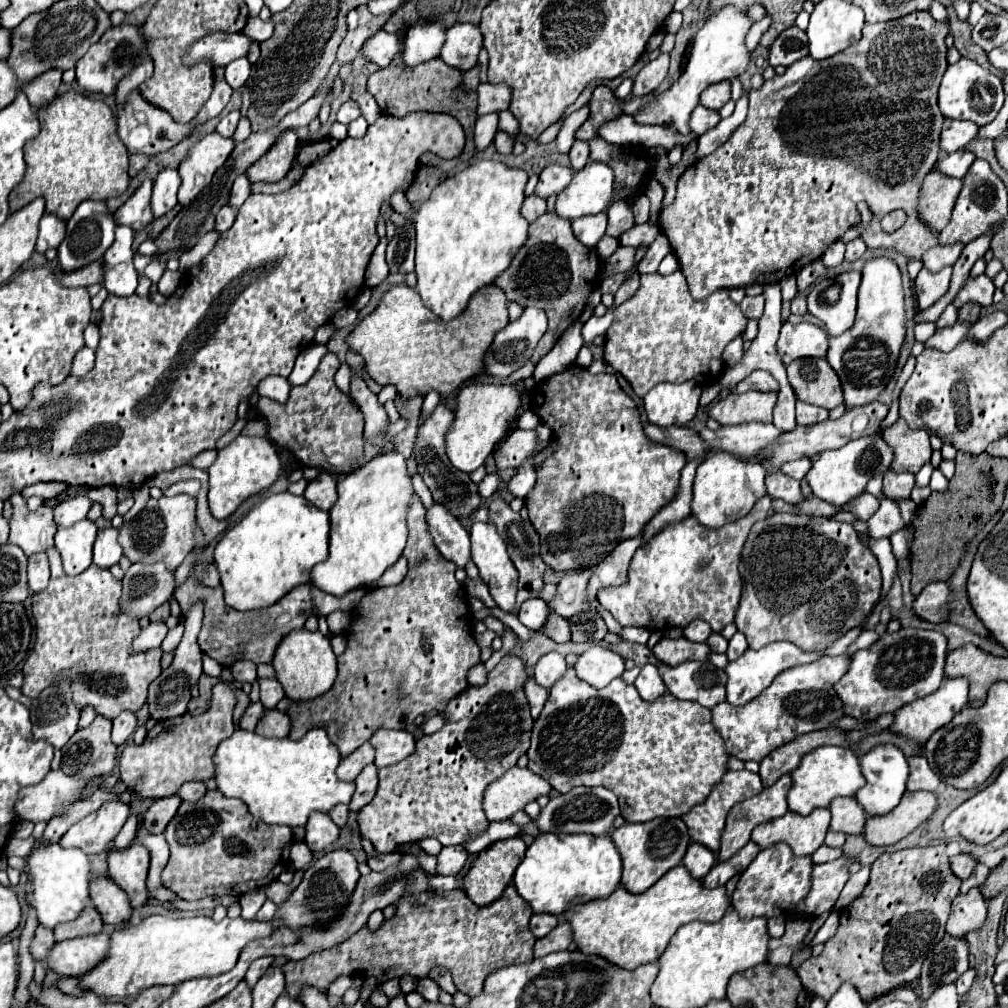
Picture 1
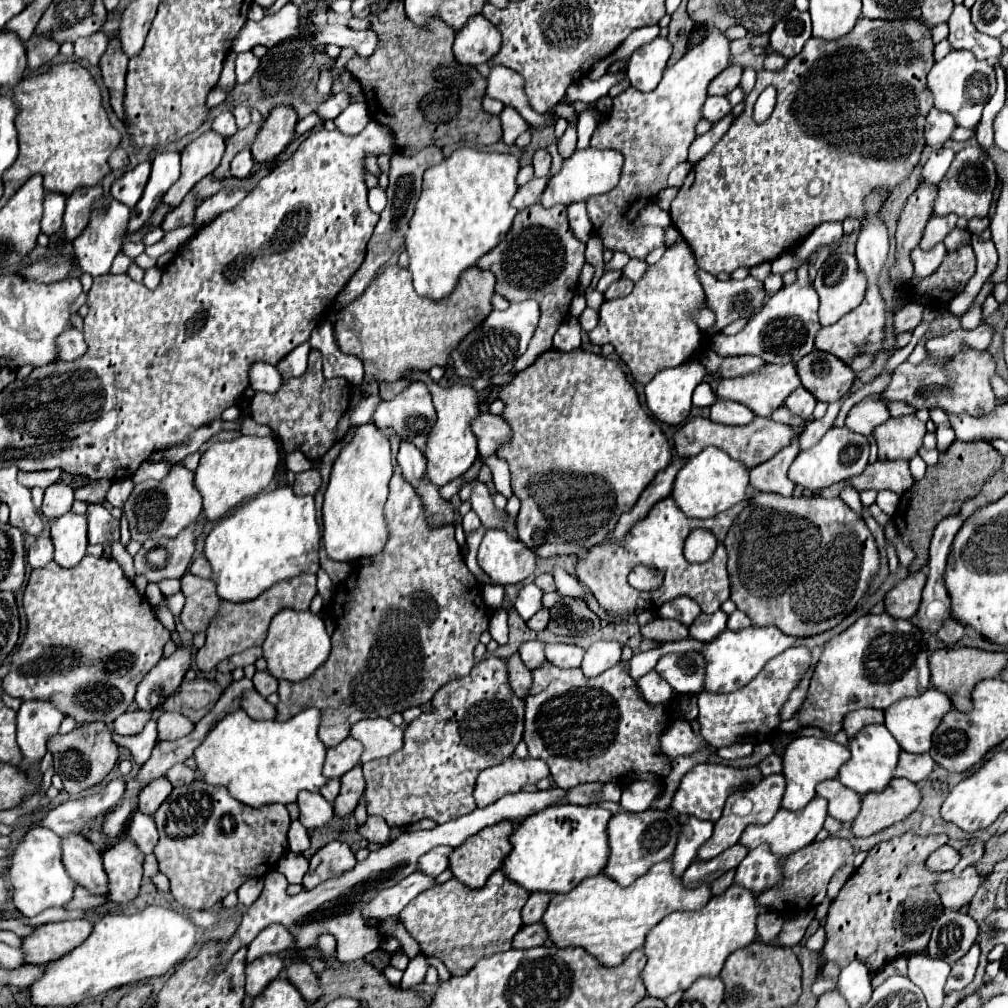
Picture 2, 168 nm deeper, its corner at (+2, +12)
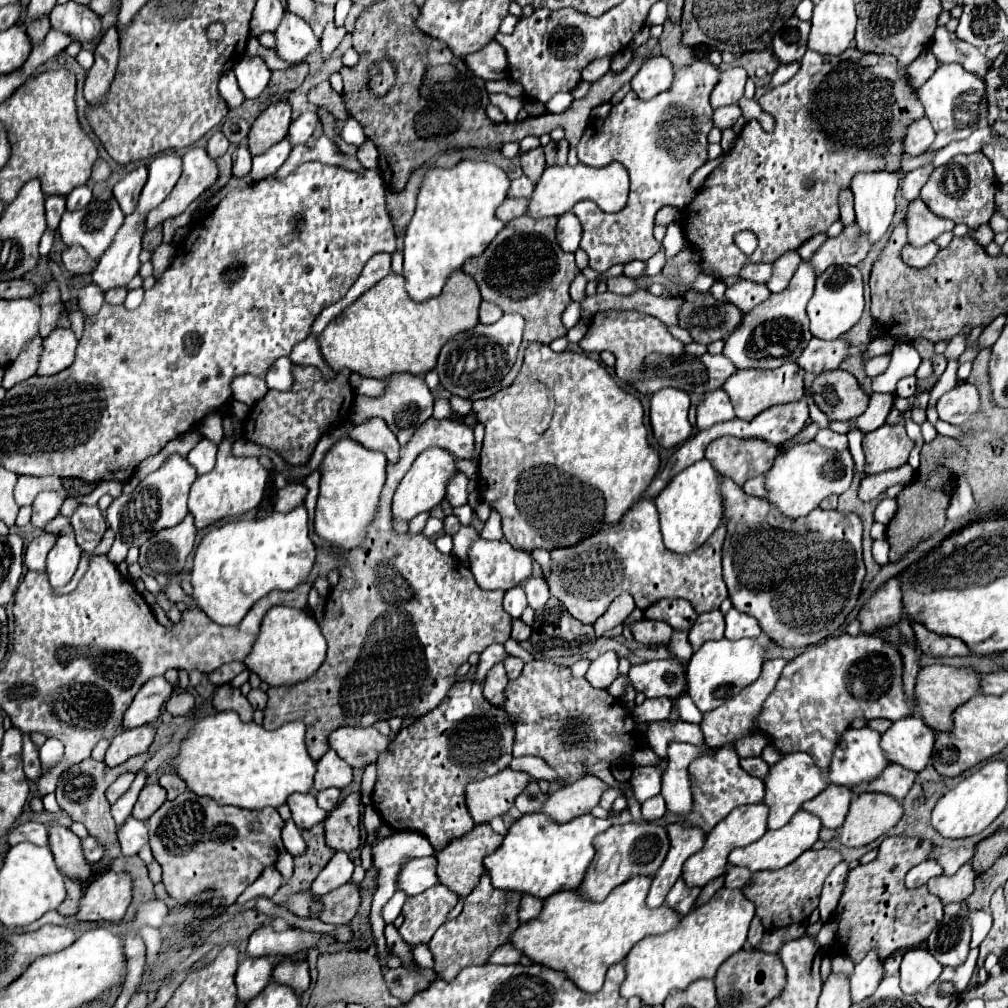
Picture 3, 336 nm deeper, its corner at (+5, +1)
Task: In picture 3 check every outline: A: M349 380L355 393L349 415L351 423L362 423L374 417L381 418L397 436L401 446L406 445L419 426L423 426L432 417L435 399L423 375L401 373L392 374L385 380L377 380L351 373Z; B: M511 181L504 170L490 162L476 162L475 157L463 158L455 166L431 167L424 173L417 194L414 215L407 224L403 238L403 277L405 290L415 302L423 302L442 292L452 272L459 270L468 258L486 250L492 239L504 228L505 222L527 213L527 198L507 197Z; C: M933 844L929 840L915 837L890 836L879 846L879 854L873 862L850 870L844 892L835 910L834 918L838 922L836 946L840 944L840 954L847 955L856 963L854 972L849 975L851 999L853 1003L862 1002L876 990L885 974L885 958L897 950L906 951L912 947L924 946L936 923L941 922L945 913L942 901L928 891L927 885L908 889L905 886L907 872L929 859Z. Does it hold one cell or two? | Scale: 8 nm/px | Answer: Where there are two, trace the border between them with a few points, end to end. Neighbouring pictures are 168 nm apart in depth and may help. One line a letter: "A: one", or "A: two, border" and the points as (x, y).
A: two, border (385, 380), (386, 385), (379, 395), (355, 395)
B: two, border (507, 198), (494, 210), (494, 214), (503, 223)
C: two, border (884, 959), (874, 949), (871, 949), (856, 963)

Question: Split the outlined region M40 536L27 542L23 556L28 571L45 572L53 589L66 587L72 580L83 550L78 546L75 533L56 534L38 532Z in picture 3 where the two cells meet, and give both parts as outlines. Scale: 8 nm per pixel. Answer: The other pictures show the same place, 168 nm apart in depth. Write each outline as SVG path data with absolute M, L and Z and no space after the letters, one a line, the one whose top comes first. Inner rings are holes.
M40 531L38 534L40 534L38 538L34 538L32 542L28 540L26 544L23 556L24 565L28 571L45 572L48 552L52 550L59 536L45 531Z
M72 531L58 537L58 541L46 558L46 574L53 589L66 587L72 580L82 553L83 550L78 546L75 533Z

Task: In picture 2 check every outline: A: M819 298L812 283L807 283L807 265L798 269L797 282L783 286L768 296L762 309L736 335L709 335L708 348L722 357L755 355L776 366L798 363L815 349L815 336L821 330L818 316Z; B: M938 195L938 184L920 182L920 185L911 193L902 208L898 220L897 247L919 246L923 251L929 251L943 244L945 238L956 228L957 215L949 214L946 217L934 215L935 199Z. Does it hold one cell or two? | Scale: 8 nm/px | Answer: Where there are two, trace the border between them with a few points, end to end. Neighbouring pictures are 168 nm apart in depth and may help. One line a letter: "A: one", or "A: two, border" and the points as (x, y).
A: one
B: two, border (933, 214), (922, 232), (921, 238), (917, 243), (918, 245)

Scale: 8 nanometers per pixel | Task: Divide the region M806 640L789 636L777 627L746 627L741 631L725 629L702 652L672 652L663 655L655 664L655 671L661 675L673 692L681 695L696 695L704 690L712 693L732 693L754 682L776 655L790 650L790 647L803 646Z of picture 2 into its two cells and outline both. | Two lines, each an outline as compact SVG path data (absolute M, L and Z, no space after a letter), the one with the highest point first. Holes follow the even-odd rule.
M746 627L741 631L725 629L710 644L702 649L707 660L705 690L712 693L732 693L754 682L766 667L767 662L776 655L790 650L790 647L803 646L806 640L801 637L789 636L777 627Z
M672 652L663 655L655 664L655 671L661 675L673 692L681 695L696 695L706 687L707 660L702 652Z

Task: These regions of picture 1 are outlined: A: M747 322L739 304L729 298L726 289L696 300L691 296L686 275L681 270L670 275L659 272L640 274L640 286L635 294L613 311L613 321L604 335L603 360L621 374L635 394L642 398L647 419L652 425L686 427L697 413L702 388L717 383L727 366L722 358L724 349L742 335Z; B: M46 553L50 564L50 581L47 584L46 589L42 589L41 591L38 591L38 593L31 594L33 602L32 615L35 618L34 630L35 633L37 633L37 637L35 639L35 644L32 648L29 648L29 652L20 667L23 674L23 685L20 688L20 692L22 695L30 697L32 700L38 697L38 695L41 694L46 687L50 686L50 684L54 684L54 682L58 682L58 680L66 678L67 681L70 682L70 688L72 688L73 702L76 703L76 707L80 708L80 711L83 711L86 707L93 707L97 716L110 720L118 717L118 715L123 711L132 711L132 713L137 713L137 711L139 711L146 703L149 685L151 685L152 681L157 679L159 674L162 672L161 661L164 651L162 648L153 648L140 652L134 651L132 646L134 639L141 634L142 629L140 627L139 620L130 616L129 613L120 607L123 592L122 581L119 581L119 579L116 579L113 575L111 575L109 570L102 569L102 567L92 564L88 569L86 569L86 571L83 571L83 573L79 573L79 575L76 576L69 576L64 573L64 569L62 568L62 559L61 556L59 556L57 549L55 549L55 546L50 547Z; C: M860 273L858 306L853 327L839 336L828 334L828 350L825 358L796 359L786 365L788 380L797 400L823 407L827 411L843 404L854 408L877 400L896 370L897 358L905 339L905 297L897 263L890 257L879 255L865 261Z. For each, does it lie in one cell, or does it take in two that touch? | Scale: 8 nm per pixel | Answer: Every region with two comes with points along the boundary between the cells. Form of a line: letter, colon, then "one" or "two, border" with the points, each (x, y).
A: two, border (702, 387), (692, 380), (679, 383), (662, 381), (655, 384), (641, 397)
B: one
C: two, border (823, 358), (834, 370), (840, 381), (844, 403)

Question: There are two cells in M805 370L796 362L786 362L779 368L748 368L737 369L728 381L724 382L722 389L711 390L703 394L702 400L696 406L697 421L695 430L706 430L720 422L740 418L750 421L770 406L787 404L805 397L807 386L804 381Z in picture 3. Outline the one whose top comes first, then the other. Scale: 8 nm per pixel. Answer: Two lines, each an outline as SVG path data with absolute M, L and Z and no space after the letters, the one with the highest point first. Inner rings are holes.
M786 362L779 368L748 368L737 369L728 381L724 382L722 389L730 397L734 413L740 420L750 421L770 406L787 404L805 397L807 386L804 381L805 370L796 362Z
M724 389L711 390L703 394L696 410L698 411L696 431L706 430L715 426L715 424L730 421L737 417L730 402L730 397Z

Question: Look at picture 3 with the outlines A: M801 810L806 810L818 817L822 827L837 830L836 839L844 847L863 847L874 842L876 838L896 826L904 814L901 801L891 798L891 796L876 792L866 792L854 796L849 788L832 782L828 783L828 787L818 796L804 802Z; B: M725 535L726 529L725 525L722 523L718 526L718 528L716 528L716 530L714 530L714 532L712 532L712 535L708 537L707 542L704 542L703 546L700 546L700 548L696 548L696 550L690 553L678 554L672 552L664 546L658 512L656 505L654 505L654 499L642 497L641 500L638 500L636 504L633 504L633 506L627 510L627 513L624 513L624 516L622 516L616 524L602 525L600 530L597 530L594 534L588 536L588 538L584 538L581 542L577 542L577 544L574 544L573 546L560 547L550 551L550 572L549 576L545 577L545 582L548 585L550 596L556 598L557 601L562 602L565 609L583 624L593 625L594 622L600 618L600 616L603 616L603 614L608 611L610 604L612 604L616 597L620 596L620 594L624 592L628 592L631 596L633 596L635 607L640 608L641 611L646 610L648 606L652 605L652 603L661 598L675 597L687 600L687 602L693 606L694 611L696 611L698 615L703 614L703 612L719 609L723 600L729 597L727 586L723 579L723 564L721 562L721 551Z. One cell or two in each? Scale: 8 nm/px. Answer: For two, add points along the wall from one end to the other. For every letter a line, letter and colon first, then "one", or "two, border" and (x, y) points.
A: two, border (854, 796), (849, 802), (841, 826), (836, 829)
B: one

